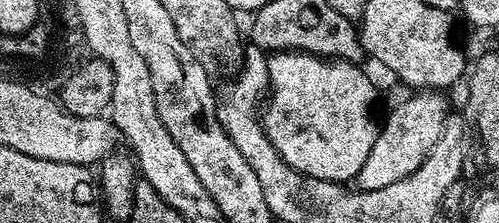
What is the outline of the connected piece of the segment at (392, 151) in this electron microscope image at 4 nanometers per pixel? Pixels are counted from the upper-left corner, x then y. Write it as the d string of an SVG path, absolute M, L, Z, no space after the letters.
M420 90L408 95L412 96L406 97L379 125L374 150L370 150L370 158L366 158L354 181L359 191L383 190L385 186L406 178L406 174L414 174L414 170L426 162L430 150L434 150L442 125L450 116L448 100L444 97L447 95L436 90Z

